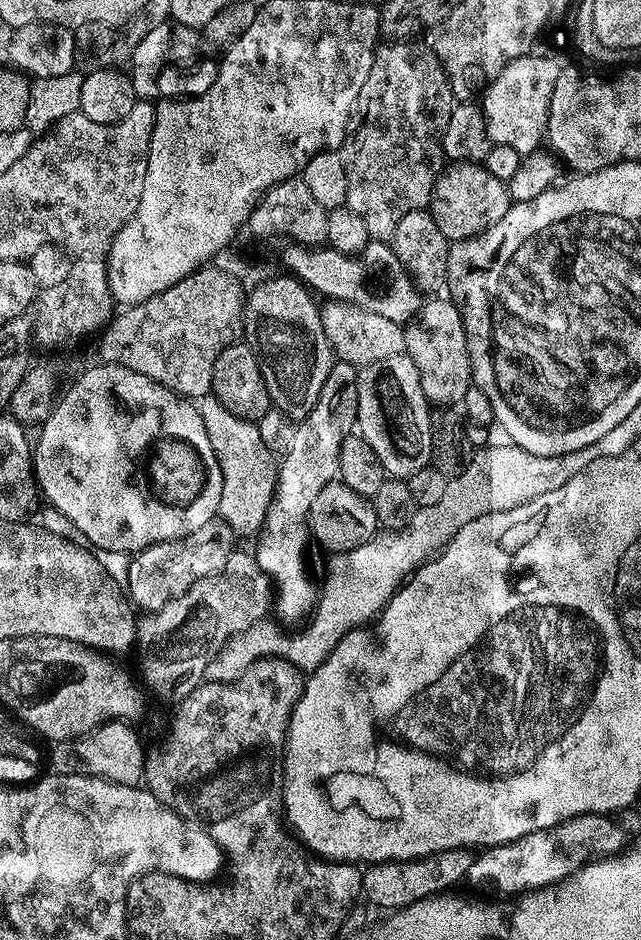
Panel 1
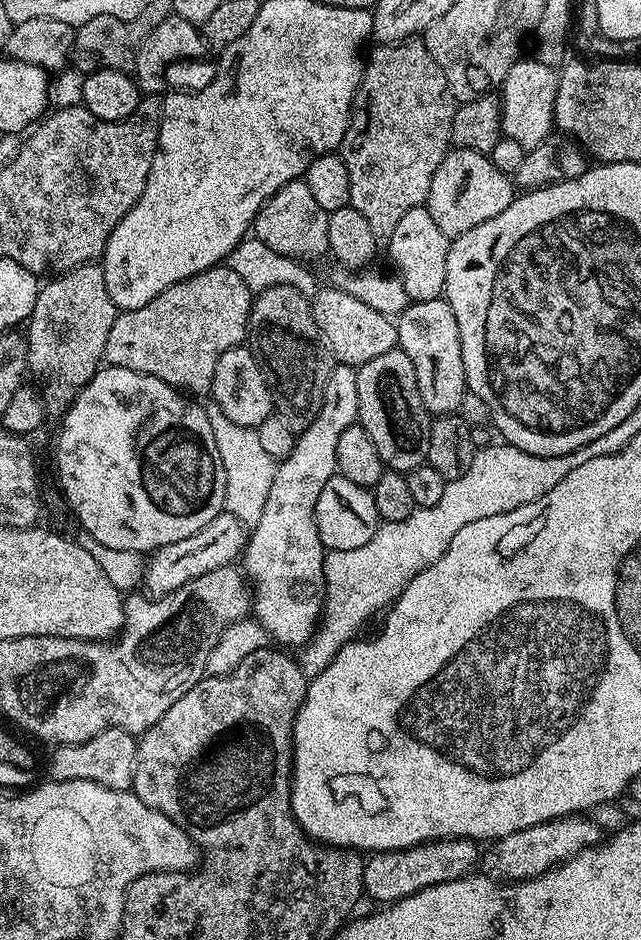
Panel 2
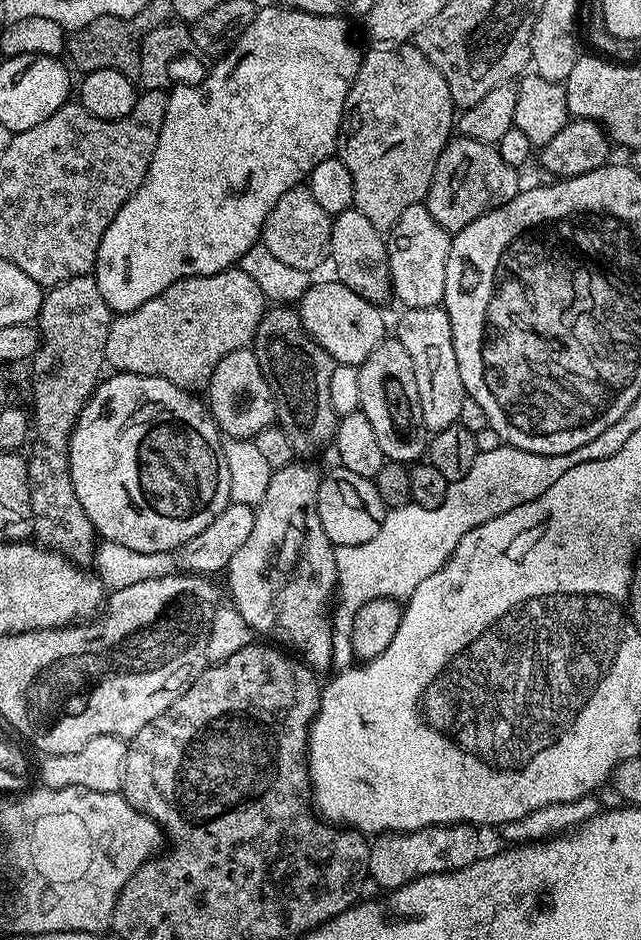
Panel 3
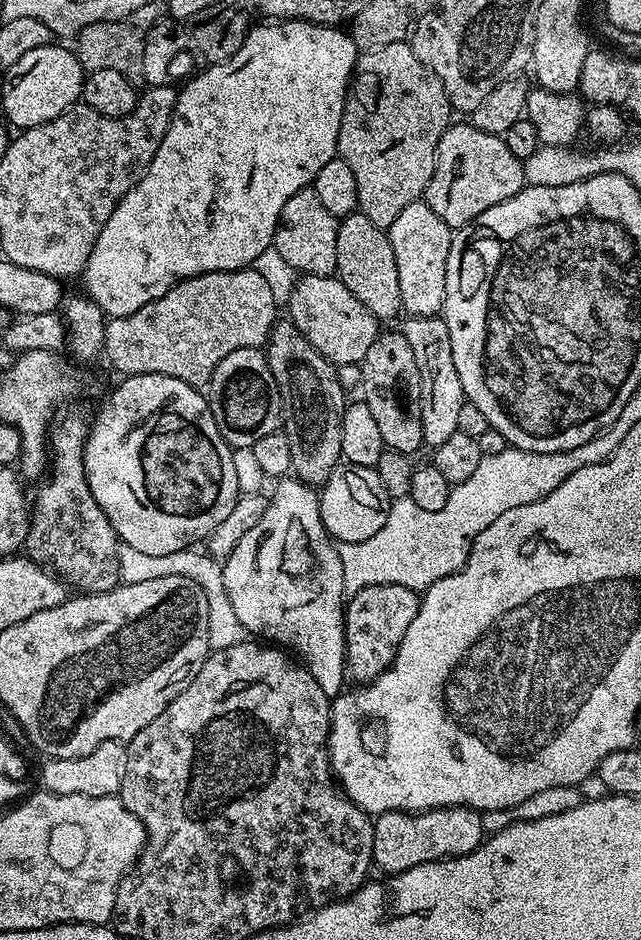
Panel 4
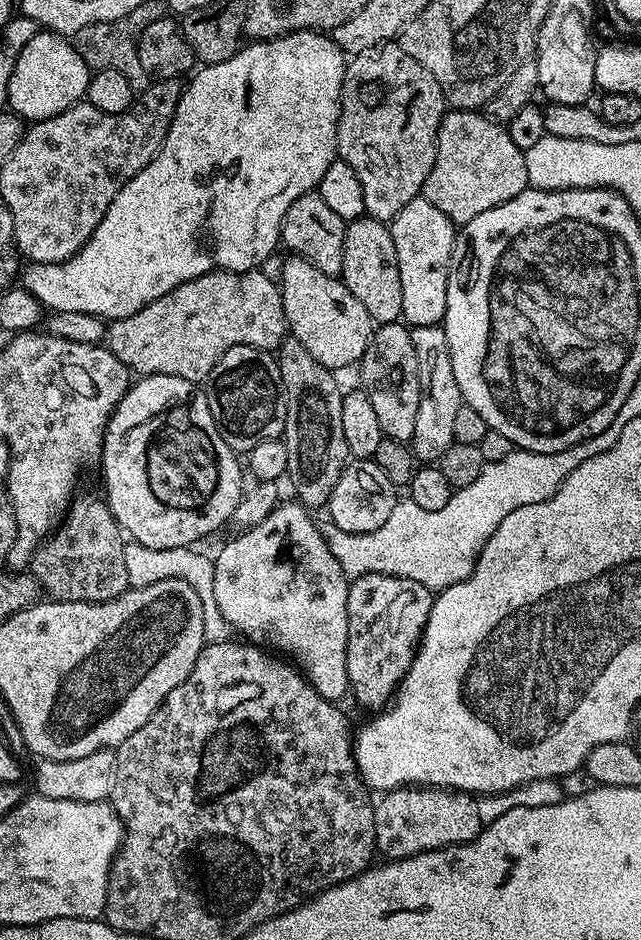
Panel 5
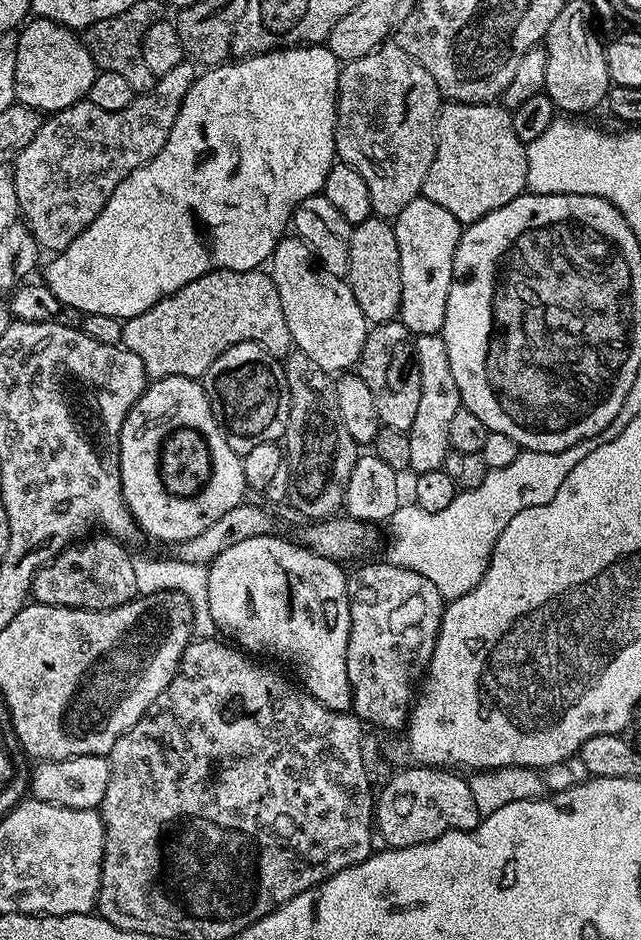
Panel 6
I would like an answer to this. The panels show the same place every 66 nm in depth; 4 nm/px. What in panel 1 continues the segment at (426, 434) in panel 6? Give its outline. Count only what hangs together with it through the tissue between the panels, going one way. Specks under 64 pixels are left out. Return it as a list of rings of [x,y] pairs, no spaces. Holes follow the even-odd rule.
[[[451,299],[432,300],[423,305],[416,312],[413,319],[408,320],[404,328],[404,352],[418,366],[418,378],[422,378],[422,394],[426,394],[429,405],[444,404],[440,406],[463,405],[466,390],[473,387],[472,367],[470,366],[470,354],[466,342],[466,330],[464,319],[460,309],[456,307]]]

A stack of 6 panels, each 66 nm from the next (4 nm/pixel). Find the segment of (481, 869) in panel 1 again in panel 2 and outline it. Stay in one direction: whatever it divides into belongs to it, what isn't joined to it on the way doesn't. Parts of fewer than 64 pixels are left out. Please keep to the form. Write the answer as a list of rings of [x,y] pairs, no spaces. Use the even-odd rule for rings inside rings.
[[[584,814],[559,816],[557,820],[547,820],[526,830],[518,830],[509,836],[502,836],[491,845],[492,853],[489,856],[487,853],[486,864],[488,860],[493,873],[502,872],[508,876],[506,878],[512,880],[540,876],[541,873],[562,864],[569,857],[576,856],[601,839],[599,826],[594,821],[587,820],[588,818]]]

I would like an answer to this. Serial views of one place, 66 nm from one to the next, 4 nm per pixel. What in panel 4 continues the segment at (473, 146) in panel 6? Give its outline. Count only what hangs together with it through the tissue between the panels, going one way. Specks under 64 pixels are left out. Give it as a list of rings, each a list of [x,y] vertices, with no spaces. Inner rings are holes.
[[[471,122],[456,123],[449,123],[438,142],[436,169],[422,197],[430,210],[453,230],[466,226],[478,214],[490,210],[490,206],[506,202],[526,186],[524,161],[506,150],[503,135],[487,133]]]

